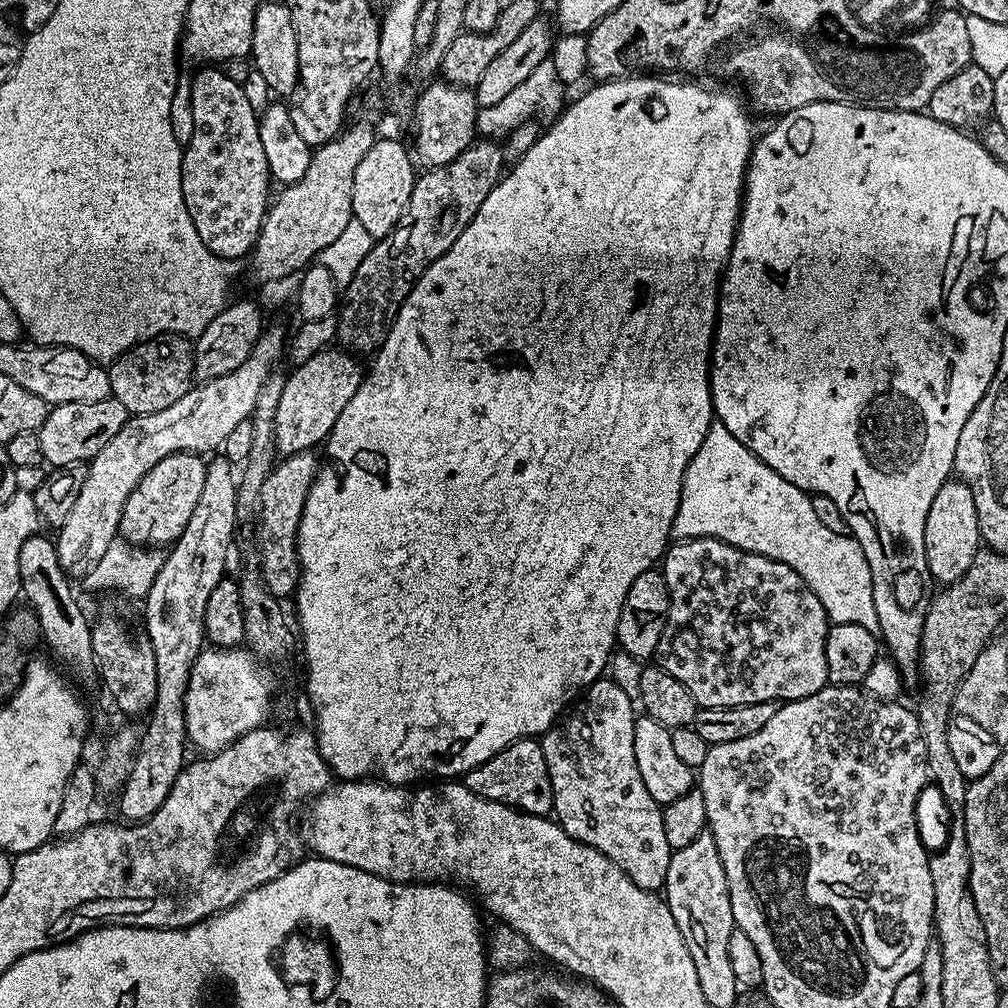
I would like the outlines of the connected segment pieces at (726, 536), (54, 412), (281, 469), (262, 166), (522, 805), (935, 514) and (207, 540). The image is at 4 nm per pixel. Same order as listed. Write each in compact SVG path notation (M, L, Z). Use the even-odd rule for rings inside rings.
M713 419L698 454L690 458L686 474L682 478L682 498L678 502L678 514L674 514L672 536L681 540L721 540L743 552L753 552L771 560L782 562L804 580L804 584L822 602L832 624L854 622L854 626L866 626L866 630L879 633L878 610L874 610L874 586L872 571L862 554L862 546L851 535L834 534L814 514L812 496L803 492L794 482L786 482L782 474L770 470L721 420Z
M111 398L98 402L66 402L49 407L46 422L42 422L39 431L44 464L61 468L92 461L98 450L102 450L102 446L106 446L118 430L122 430L129 415L122 402Z
M309 450L299 452L293 456L283 457L273 467L272 473L266 478L260 495L260 511L258 513L258 525L260 524L260 540L264 543L264 560L262 556L262 571L264 581L269 590L281 598L291 597L296 591L296 584L300 581L300 559L296 553L296 535L302 518L302 510L306 506L306 494L316 477L318 467L317 453Z
M201 67L190 83L194 134L182 148L182 198L198 238L206 242L206 250L236 262L256 246L270 207L270 177L262 138L258 138L258 112L251 108L243 85L234 82L227 71L216 68Z
M539 739L516 740L494 754L494 758L465 772L462 782L470 790L474 790L474 794L487 800L508 804L521 812L529 812L532 816L553 815L554 786L550 786L550 770L546 766L546 754L542 754Z
M950 478L934 494L934 502L930 502L930 514L926 514L926 566L930 570L933 581L937 585L955 584L970 570L970 562L974 562L977 552L981 551L980 527L978 526L978 510L974 510L974 494L970 486L966 486L959 478Z
M222 454L213 455L207 465L206 482L202 482L202 498L198 498L198 506L194 506L194 514L190 514L186 530L182 530L175 544L167 549L150 590L142 598L143 635L146 643L152 647L156 663L156 697L150 705L152 714L146 728L137 739L131 769L118 794L121 817L129 823L139 823L158 810L186 763L184 695L188 689L190 670L206 647L206 602L210 602L214 586L225 579L224 567L228 564L232 535L238 531L238 480L234 475L234 465Z

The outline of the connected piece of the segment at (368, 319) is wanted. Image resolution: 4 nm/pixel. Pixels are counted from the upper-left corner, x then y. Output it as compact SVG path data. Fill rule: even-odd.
M492 138L477 139L469 148L462 150L462 154L454 158L454 162L446 166L428 168L425 176L424 173L417 175L410 202L398 226L389 236L383 236L381 240L373 243L370 254L362 258L362 266L358 266L354 278L343 289L342 303L338 308L338 340L347 351L353 354L372 354L379 349L388 336L388 331L392 328L392 323L395 322L412 285L435 260L442 258L442 254L450 250L450 246L454 246L454 242L458 242L458 234L462 234L462 230L470 226L474 214L478 214L482 202L486 202L486 194L494 190L506 168L504 152L496 144L499 143Z

